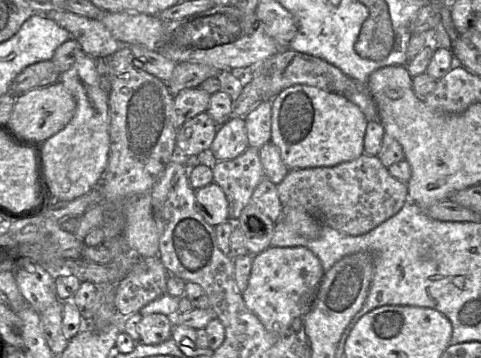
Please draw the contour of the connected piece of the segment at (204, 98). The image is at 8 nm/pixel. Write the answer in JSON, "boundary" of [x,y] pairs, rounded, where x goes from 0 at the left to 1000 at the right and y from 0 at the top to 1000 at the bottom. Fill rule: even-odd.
{"boundary":[[[412,246],[380,249],[362,268],[364,358],[372,363],[389,338],[430,313],[439,265]]]}

